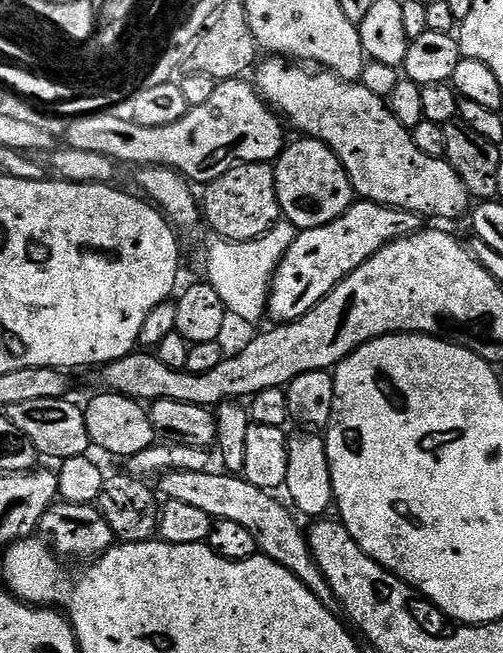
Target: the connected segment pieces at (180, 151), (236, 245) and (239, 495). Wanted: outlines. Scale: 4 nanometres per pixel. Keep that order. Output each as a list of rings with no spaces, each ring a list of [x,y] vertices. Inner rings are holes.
[[[247,79],[221,80],[218,90],[203,106],[189,108],[187,114],[178,122],[166,126],[142,126],[137,120],[127,115],[115,116],[115,111],[100,110],[93,116],[80,116],[64,128],[63,143],[74,150],[90,150],[90,154],[102,154],[115,160],[117,165],[136,164],[135,166],[155,166],[172,168],[181,172],[193,185],[207,186],[218,179],[226,170],[237,164],[272,164],[280,159],[280,153],[286,147],[284,140],[283,119],[270,107],[267,100],[260,95],[255,83]]]
[[[281,219],[264,236],[253,240],[225,240],[212,238],[204,252],[204,272],[206,283],[218,290],[225,308],[233,317],[256,324],[265,319],[268,311],[268,295],[272,289],[272,279],[290,246],[298,229],[289,220]]]
[[[174,470],[165,472],[159,477],[158,488],[167,499],[174,502],[187,502],[197,510],[206,510],[213,521],[229,520],[246,526],[250,534],[254,534],[257,549],[263,555],[278,562],[283,568],[288,568],[316,595],[323,604],[336,604],[336,595],[330,590],[330,582],[322,574],[322,570],[312,557],[312,548],[308,545],[305,529],[300,529],[301,521],[294,515],[291,507],[279,504],[271,491],[254,486],[240,474],[225,474],[223,471],[209,470],[195,472],[194,470]]]

